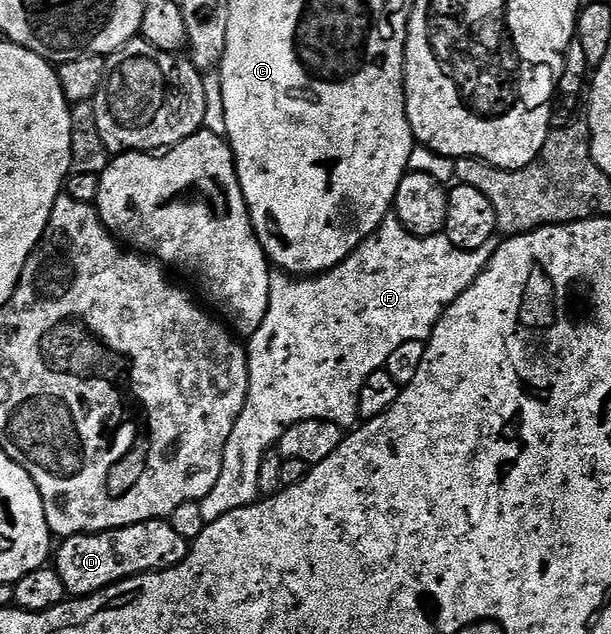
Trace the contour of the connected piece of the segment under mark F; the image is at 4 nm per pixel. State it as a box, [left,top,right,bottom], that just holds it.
[199,214,498,521]

